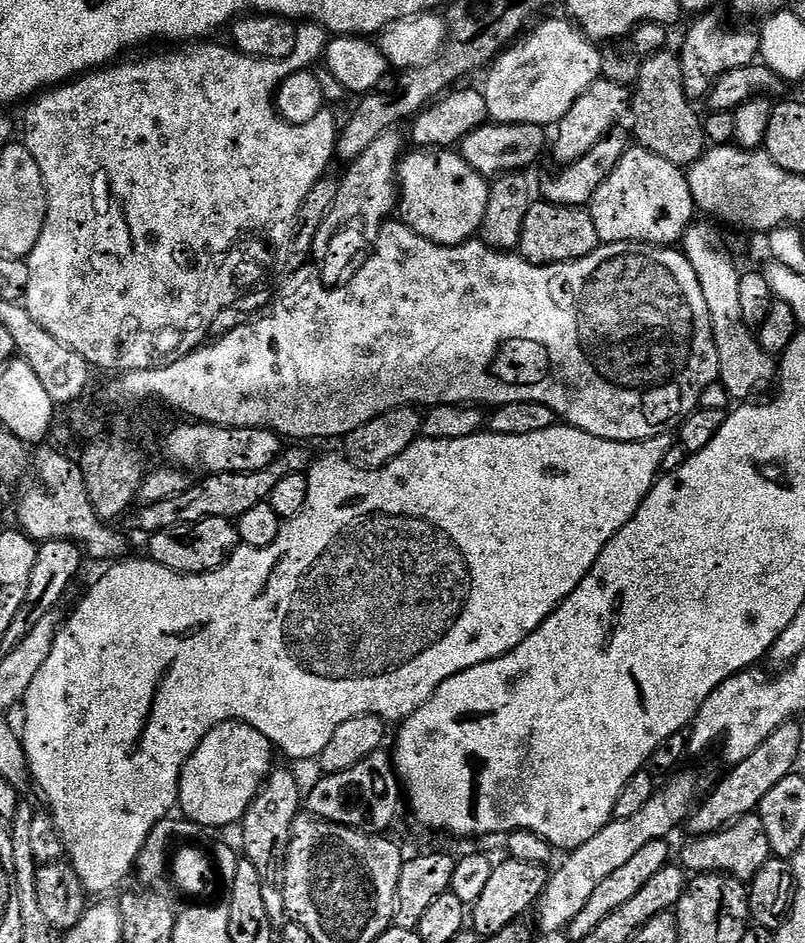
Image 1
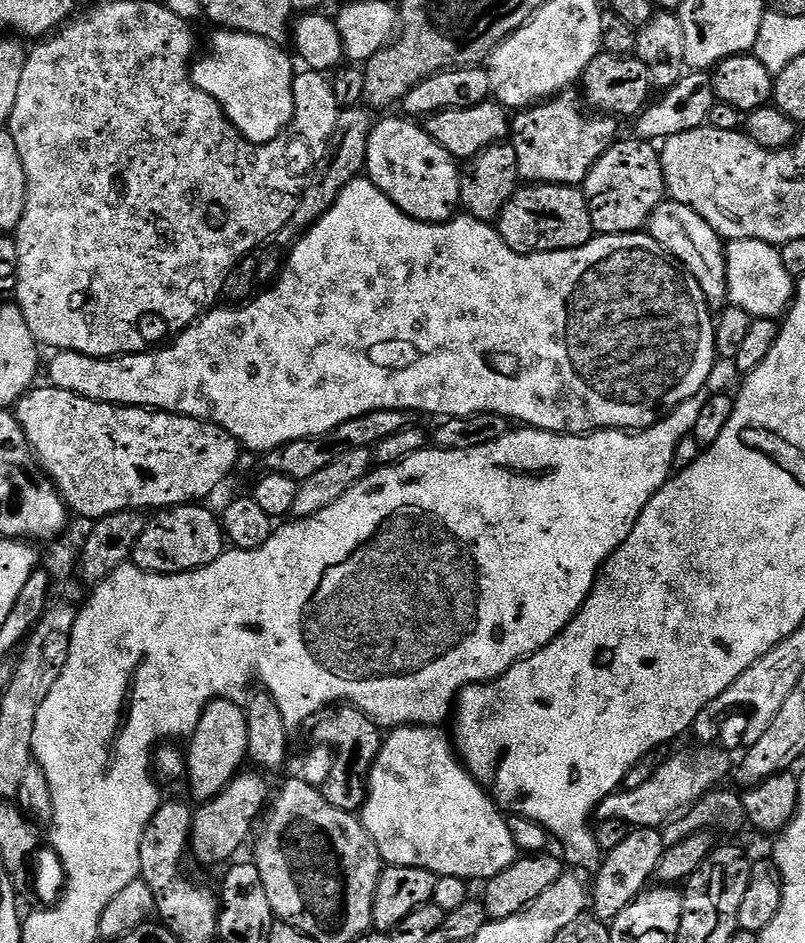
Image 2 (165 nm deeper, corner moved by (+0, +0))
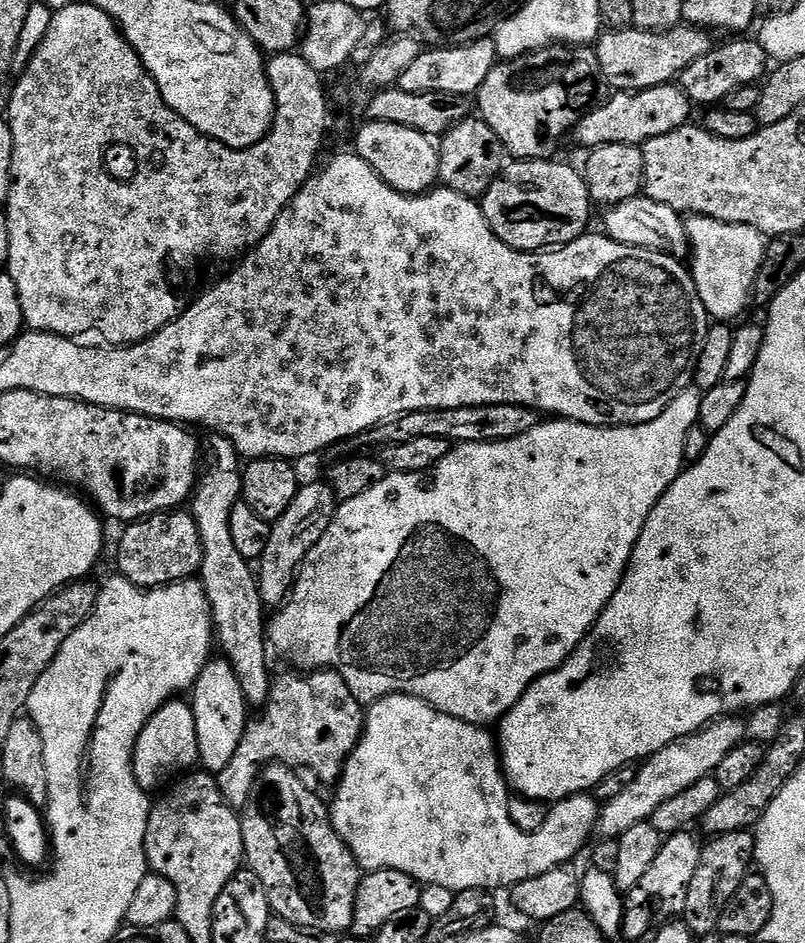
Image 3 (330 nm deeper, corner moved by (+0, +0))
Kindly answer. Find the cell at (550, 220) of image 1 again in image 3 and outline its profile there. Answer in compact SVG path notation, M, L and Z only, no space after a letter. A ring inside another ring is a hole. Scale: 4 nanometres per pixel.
M559 159L551 160L518 160L505 163L499 176L479 197L480 213L483 214L494 235L506 242L506 246L516 248L519 252L539 252L555 250L574 242L589 231L588 223L592 220L594 205L588 193L588 184L583 175L568 164L559 164Z

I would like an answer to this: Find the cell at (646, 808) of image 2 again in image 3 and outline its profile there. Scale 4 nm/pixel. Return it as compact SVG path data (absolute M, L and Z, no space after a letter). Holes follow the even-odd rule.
M383 696L380 700L372 701L364 717L364 732L360 736L358 746L350 754L350 758L344 764L344 772L335 785L336 797L330 800L330 819L336 827L336 832L348 843L356 861L366 870L377 868L389 868L390 870L402 870L402 874L410 874L421 885L446 886L451 892L465 892L471 888L483 888L485 890L497 890L496 888L511 889L521 884L523 880L534 878L538 874L546 874L550 870L567 865L580 852L580 847L588 840L592 827L597 827L600 818L601 805L597 797L592 794L571 796L568 800L562 800L551 805L546 826L537 832L523 832L514 826L510 818L508 802L510 799L510 785L504 775L497 741L487 727L470 722L462 722L458 718L450 718L450 714L442 714L434 706L422 702L416 696Z

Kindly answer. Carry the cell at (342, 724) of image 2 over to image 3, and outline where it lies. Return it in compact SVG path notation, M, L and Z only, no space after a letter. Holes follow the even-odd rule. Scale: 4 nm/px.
M339 670L291 671L273 679L272 689L268 691L268 702L259 709L260 717L257 720L256 717L249 719L248 727L242 734L242 742L238 742L238 750L234 750L234 758L230 758L230 762L218 773L221 796L232 809L243 810L248 805L252 784L258 773L273 762L289 765L293 769L310 767L325 785L335 785L364 732L365 705L354 698Z

